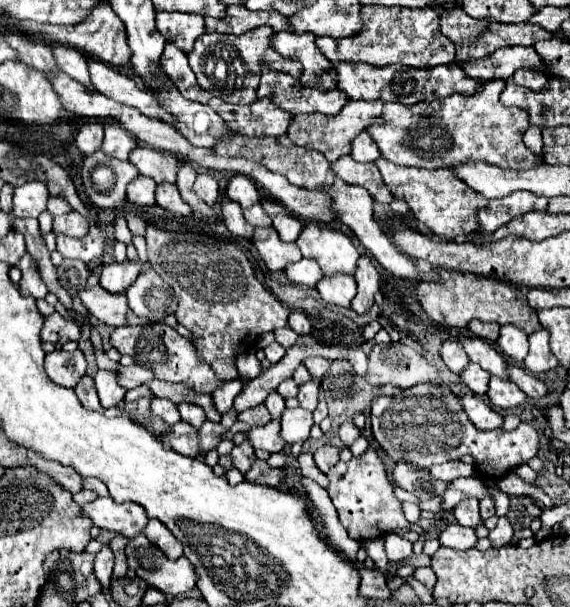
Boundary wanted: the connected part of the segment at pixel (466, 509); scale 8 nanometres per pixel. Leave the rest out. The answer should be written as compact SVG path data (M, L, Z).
M468 498L468 500L460 502L454 508L454 516L456 516L458 524L468 526L468 528L476 528L476 526L482 524L482 518L480 518L480 512L478 512L478 500L476 498Z

